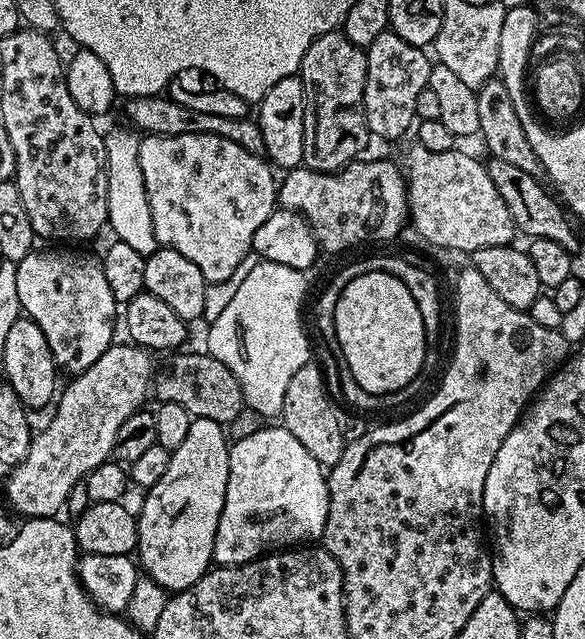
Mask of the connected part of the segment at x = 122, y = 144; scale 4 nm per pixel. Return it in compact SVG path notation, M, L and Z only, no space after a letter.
M124 129L107 130L107 199L109 228L114 229L115 238L129 244L138 254L148 257L160 246L153 231L153 216L150 215L149 200L146 199L145 180L142 179L140 163L141 138L137 132Z

